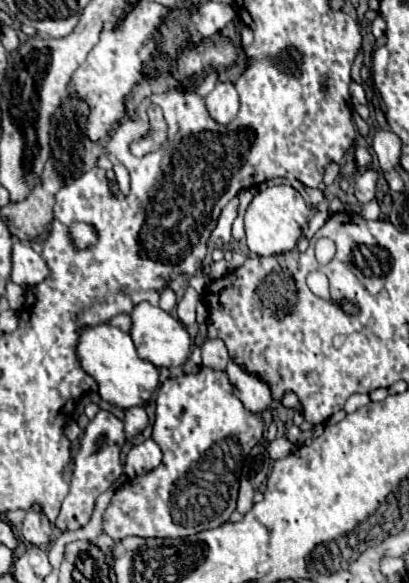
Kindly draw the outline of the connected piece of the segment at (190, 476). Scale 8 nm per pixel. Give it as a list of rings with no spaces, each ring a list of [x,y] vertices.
[[[202,366],[194,374],[178,374],[168,378],[156,398],[156,422],[152,440],[160,446],[164,458],[158,468],[140,476],[134,482],[118,488],[104,512],[104,532],[114,540],[122,540],[128,536],[140,538],[184,538],[198,534],[202,530],[212,530],[230,520],[230,514],[236,510],[236,498],[240,488],[242,462],[250,454],[250,450],[264,436],[264,420],[260,414],[250,414],[234,398],[234,390],[230,390],[230,380],[224,370],[210,370]]]

